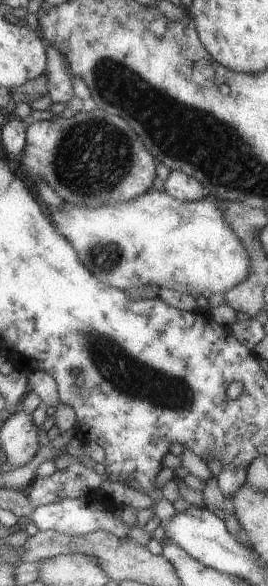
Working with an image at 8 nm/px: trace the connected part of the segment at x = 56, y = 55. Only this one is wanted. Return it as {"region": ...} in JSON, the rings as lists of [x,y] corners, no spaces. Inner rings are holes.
{"region":[[[53,46],[45,49],[48,99],[53,103],[67,103],[74,96],[71,88],[71,73],[65,66],[66,59]]]}

